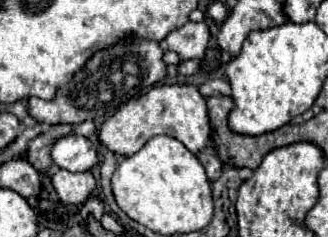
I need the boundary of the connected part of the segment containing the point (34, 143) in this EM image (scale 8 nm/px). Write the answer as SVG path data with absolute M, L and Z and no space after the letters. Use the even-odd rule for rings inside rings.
M52 125L46 133L40 133L36 139L32 139L32 141L28 143L26 157L28 157L28 161L30 161L42 175L46 175L46 173L50 171L50 167L52 167L52 159L50 159L52 145L54 145L58 139L70 135L70 131L72 131L70 125Z

